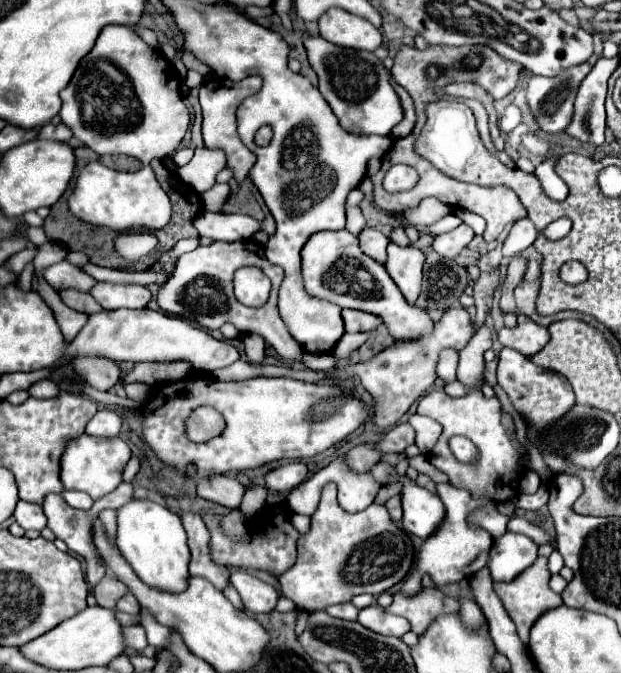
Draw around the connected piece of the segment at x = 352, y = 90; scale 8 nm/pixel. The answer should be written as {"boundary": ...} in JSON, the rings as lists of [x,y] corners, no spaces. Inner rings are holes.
{"boundary":[[[320,35],[304,37],[304,47],[308,61],[318,75],[318,87],[322,97],[332,107],[340,125],[348,133],[358,135],[388,135],[396,123],[402,119],[400,97],[390,85],[390,73],[384,69],[382,61],[370,51],[356,51],[348,47],[338,47]]]}

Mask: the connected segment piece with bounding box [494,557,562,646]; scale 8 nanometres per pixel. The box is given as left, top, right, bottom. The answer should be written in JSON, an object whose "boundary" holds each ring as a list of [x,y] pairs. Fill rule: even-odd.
{"boundary":[[[538,557],[534,565],[530,565],[520,579],[508,583],[508,585],[494,585],[496,593],[500,595],[504,607],[508,609],[510,617],[514,619],[514,623],[517,628],[518,636],[524,645],[528,645],[529,634],[534,621],[548,609],[552,607],[558,607],[562,603],[562,597],[558,593],[554,593],[550,587],[548,587],[548,581],[550,581],[550,571],[548,571],[548,559],[546,557]]]}

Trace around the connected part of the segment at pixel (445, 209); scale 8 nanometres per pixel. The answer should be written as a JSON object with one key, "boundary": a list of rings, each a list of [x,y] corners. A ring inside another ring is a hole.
{"boundary":[[[424,199],[418,207],[408,207],[404,211],[404,217],[410,225],[414,227],[424,227],[424,225],[432,225],[436,223],[440,217],[448,215],[450,207],[444,205],[442,201],[436,199]]]}

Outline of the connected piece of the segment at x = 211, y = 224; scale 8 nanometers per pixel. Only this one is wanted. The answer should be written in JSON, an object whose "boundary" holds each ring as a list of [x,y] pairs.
{"boundary":[[[198,213],[194,227],[202,237],[214,237],[218,241],[242,241],[261,230],[261,223],[248,215],[222,215],[222,213]]]}

